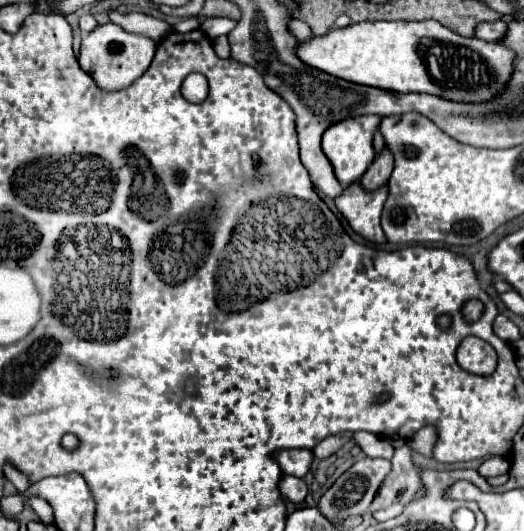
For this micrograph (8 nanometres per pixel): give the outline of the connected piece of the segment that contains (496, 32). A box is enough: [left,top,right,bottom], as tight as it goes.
[475,21,507,41]

